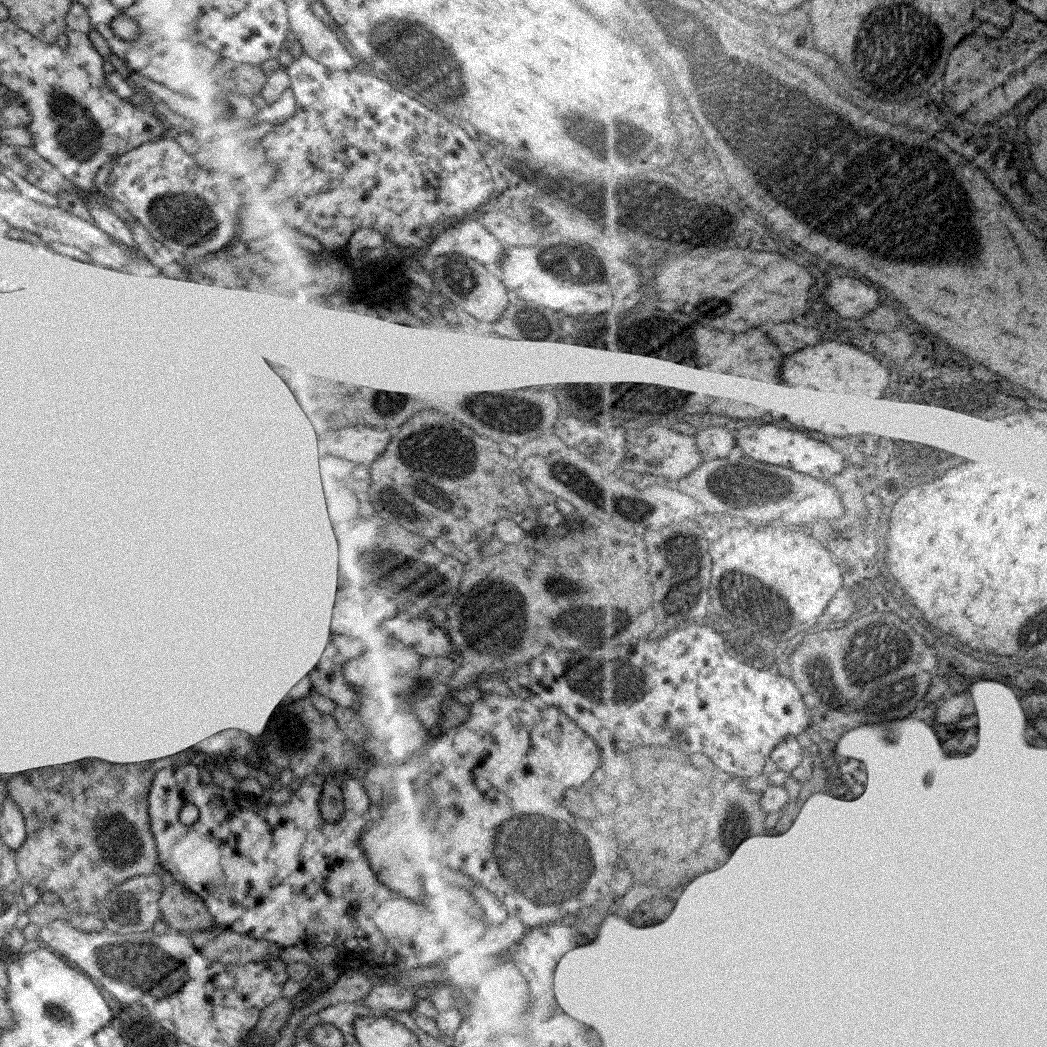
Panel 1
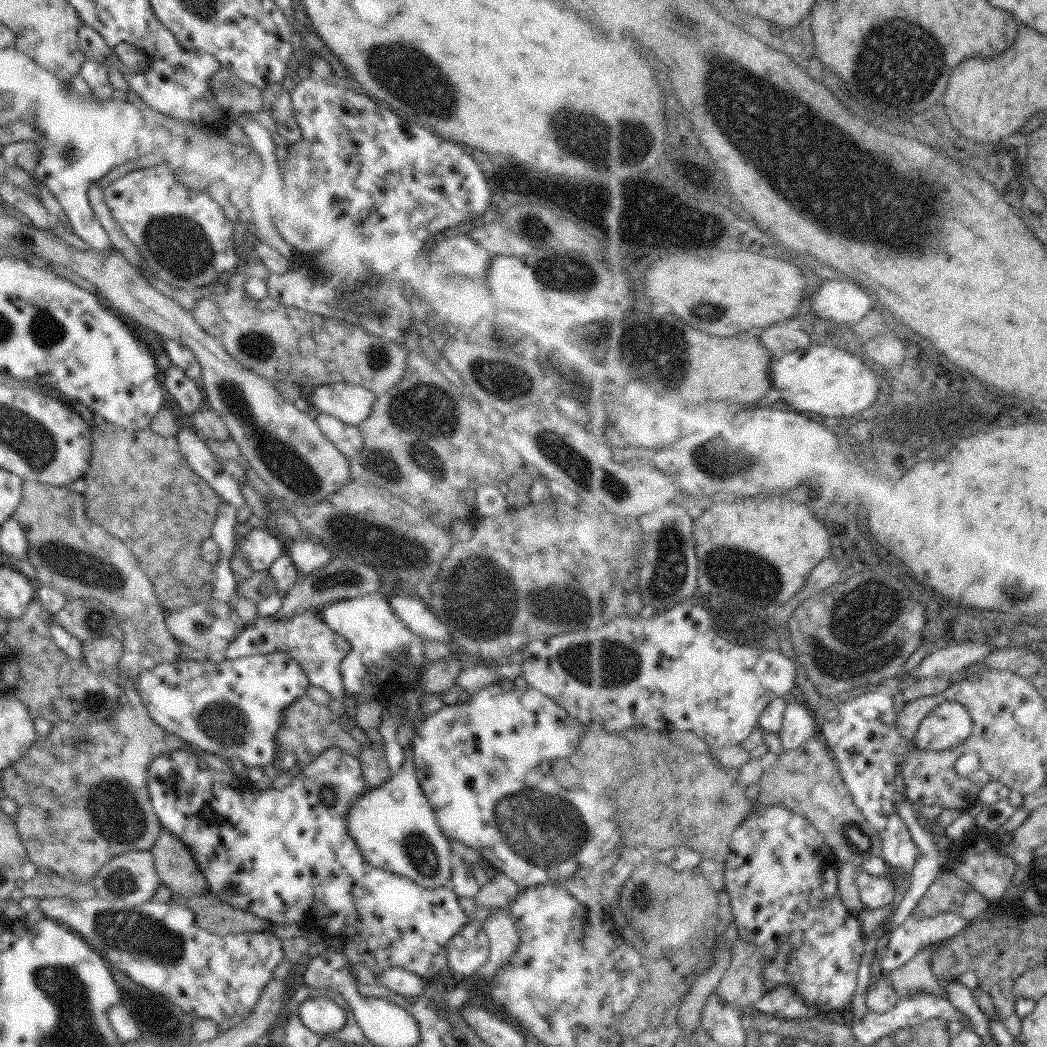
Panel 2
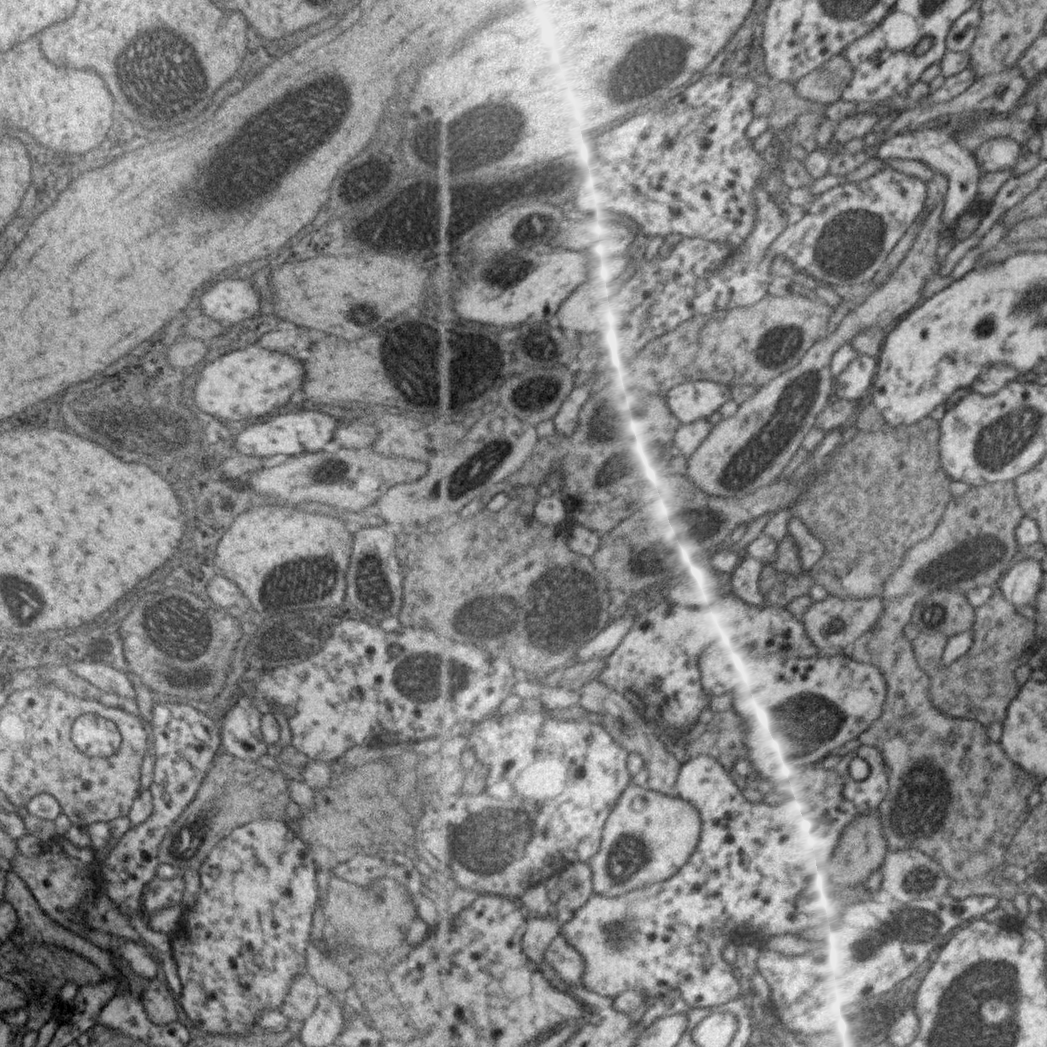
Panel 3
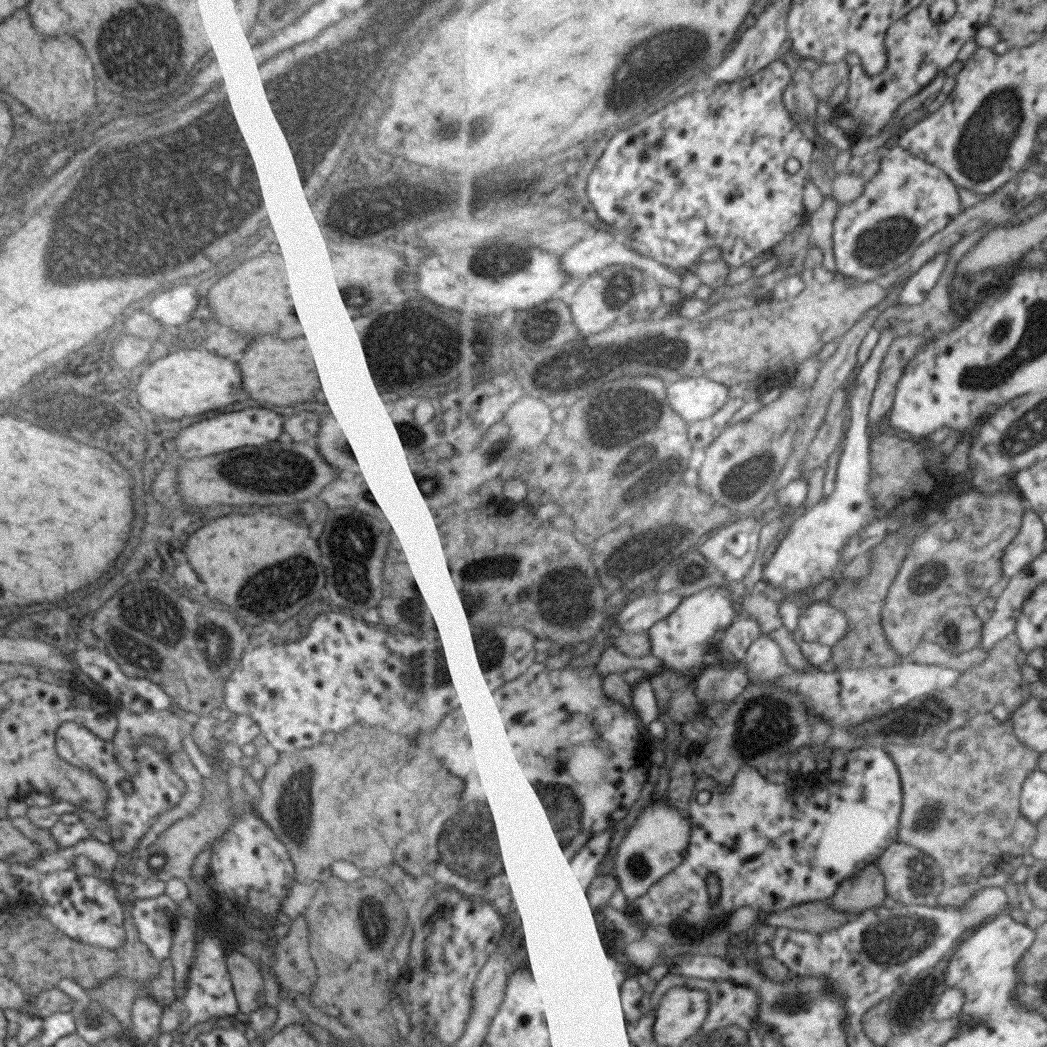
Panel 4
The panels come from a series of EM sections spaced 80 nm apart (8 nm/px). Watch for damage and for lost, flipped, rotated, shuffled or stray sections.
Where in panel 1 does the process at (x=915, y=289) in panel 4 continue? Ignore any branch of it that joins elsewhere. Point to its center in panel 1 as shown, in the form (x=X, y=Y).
(x=76, y=125)

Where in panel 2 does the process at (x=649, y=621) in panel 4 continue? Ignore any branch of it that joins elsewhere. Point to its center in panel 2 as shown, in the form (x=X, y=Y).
(x=415, y=615)

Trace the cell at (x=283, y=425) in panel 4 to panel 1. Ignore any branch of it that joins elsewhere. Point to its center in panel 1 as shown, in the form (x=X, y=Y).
(x=716, y=443)

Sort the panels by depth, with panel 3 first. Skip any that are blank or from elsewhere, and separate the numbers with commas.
3, 2, 1, 4

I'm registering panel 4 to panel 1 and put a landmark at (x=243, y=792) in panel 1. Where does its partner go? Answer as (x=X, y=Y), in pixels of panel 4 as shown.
(x=808, y=775)

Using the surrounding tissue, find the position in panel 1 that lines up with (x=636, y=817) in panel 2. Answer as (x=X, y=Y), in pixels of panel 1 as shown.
(x=645, y=849)

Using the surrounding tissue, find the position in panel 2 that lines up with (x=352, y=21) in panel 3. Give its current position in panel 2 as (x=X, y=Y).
(x=705, y=19)

